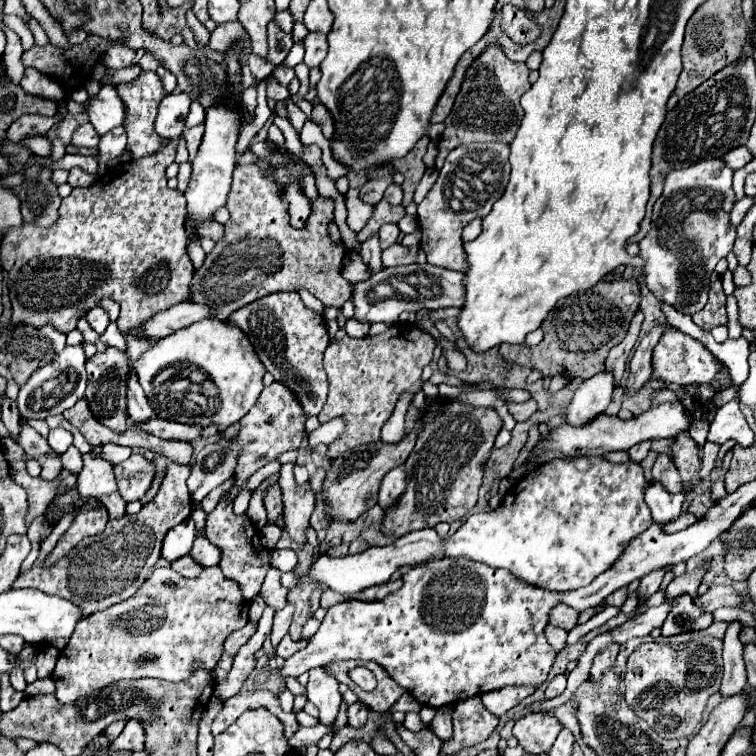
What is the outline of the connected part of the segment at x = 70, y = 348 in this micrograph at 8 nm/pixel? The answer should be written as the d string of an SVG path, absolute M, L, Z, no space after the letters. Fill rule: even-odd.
M78 343L78 345L66 345L62 353L54 355L52 363L40 367L40 371L36 371L36 375L32 375L32 381L28 381L28 385L24 385L18 393L18 409L20 409L20 415L26 417L26 419L44 419L48 415L60 415L62 411L70 409L78 399L84 397L84 389L86 389L86 383L88 383L88 377L86 377L86 369L84 369L84 363L86 363L86 353L84 353L84 345ZM50 379L60 379L60 389L56 391L56 395L50 395L44 399L42 407L36 407L32 405L32 397L34 397L34 391L38 387L42 387L42 383L50 381Z

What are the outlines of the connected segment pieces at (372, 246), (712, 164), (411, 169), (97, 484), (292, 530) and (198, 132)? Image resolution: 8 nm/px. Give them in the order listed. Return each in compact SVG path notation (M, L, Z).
M379 236L370 237L366 243L360 245L360 257L367 266L370 276L376 275L382 268L382 249L380 249Z
M720 159L672 171L662 195L654 203L652 229L640 241L640 257L646 261L642 281L660 301L674 305L684 315L692 315L706 305L708 275L734 247L736 231L730 223L730 209L734 205L732 175L734 169L726 167Z
M424 135L406 157L392 159L392 161L390 161L390 165L392 165L396 171L402 171L402 173L404 173L404 185L402 185L402 189L404 189L404 205L412 203L414 191L416 191L416 187L418 187L424 171L426 171L426 165L424 165L424 161L422 161L422 157L424 157L424 153L426 153L428 143L430 143L430 137Z
M84 455L84 469L78 475L78 493L82 497L100 497L116 491L116 479L114 469L104 459L94 459L90 455Z
M293 463L283 464L278 478L284 503L284 515L282 515L282 517L284 517L284 523L286 523L286 531L288 531L288 535L290 535L294 541L298 541L298 543L306 543L304 529L308 527L308 523L310 523L310 515L312 515L312 511L314 511L314 493L312 493L312 489L310 489L310 483L306 483L306 485L296 488L293 473L287 473L287 464Z
M200 125L200 127L192 127L192 129L184 129L184 133L182 133L182 137L186 137L186 143L188 143L188 153L190 153L190 157L188 157L188 161L192 163L192 159L196 157L196 153L198 153L198 147L200 147L200 143L202 143L202 135L204 135L204 127Z

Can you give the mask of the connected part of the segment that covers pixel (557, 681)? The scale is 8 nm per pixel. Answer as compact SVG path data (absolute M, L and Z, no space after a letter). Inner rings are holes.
M560 673L560 675L556 675L556 677L548 683L548 687L546 687L546 699L552 699L552 697L560 695L564 689L566 689L566 675Z

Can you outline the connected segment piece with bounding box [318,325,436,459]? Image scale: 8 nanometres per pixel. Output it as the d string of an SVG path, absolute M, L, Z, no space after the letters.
M415 326L408 327L408 337L403 327L388 329L376 337L350 338L330 341L324 355L324 369L328 373L330 393L328 401L318 415L320 423L342 415L346 419L346 431L328 447L332 459L344 451L356 447L356 443L372 443L380 439L384 421L392 415L398 397L404 391L416 393L422 389L422 369L430 365L436 349L436 339Z

